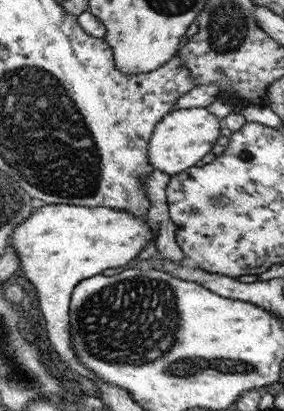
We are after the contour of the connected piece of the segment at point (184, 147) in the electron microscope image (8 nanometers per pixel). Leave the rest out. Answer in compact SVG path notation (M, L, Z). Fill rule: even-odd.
M204 107L174 109L157 125L149 143L150 162L155 169L170 176L178 175L185 169L194 168L206 153L210 153L220 135L220 123L216 116L209 112Z

